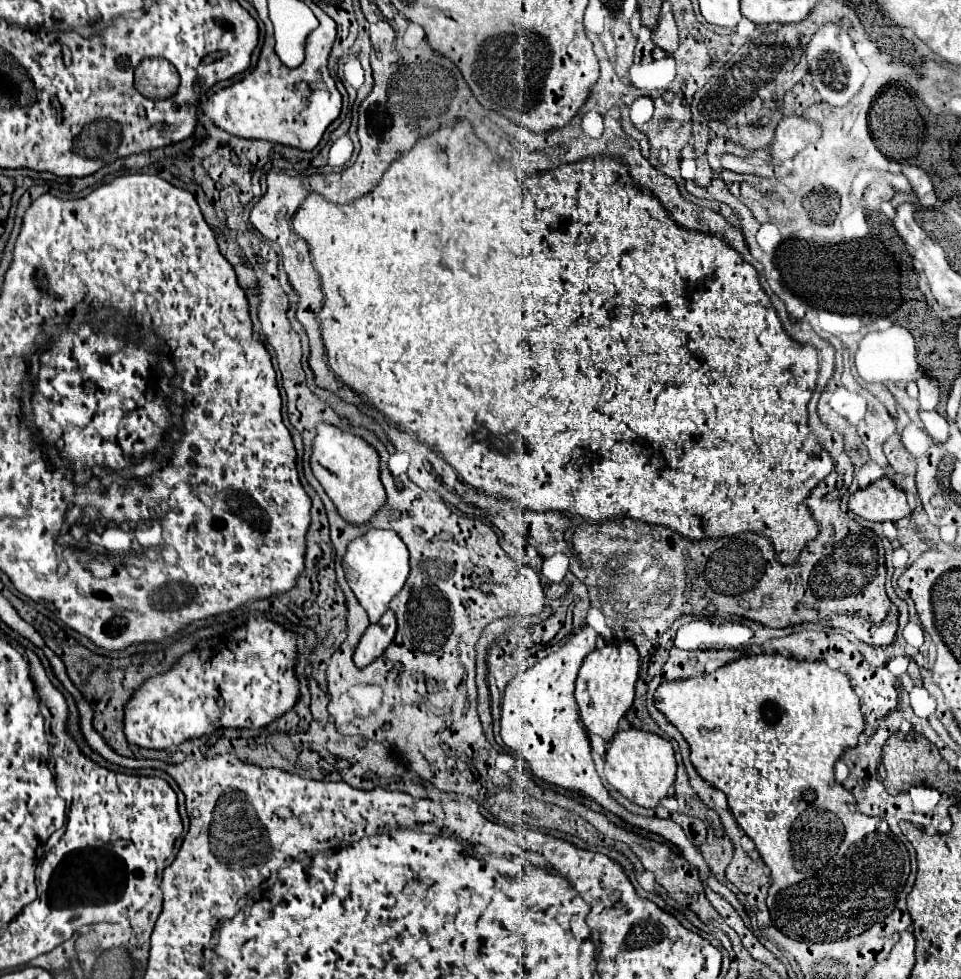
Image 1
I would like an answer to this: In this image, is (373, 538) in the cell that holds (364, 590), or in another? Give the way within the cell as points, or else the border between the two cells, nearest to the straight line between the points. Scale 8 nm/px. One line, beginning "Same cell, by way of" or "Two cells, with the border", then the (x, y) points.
Same cell, by way of (376, 573)

